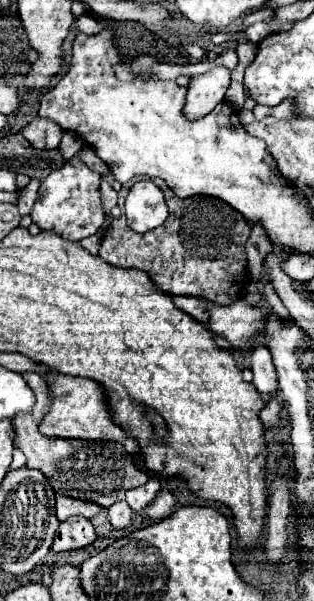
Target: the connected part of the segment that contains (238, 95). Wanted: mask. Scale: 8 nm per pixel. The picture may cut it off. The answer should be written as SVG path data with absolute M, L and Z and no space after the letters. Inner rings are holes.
M232 81L226 92L225 100L230 103L236 110L241 110L243 109L245 99L244 84Z

